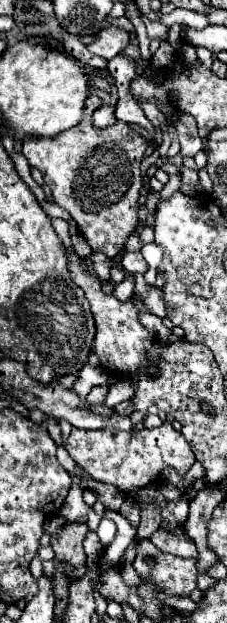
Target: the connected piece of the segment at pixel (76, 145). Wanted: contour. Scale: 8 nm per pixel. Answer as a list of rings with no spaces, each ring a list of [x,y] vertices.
[[[90,95],[82,121],[58,135],[58,139],[26,139],[22,143],[22,155],[32,167],[42,171],[56,205],[72,215],[92,251],[112,259],[124,249],[126,239],[138,225],[138,197],[142,189],[140,163],[148,141],[134,131],[130,123],[118,121],[114,127],[94,127],[92,113],[98,107],[96,103],[100,103],[100,99]]]

